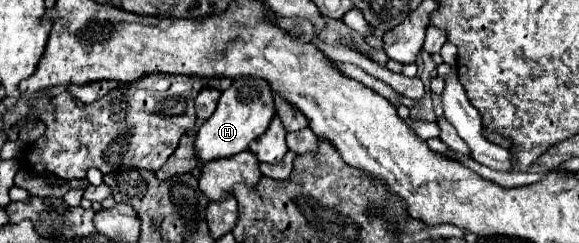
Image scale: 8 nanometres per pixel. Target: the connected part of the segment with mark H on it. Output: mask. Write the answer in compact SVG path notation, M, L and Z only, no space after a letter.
M254 76L236 78L230 88L222 90L218 108L198 130L196 154L200 158L200 166L204 162L210 162L210 160L216 160L222 156L234 156L242 150L248 150L250 142L266 132L274 114L276 114L274 92L266 80L254 78Z

